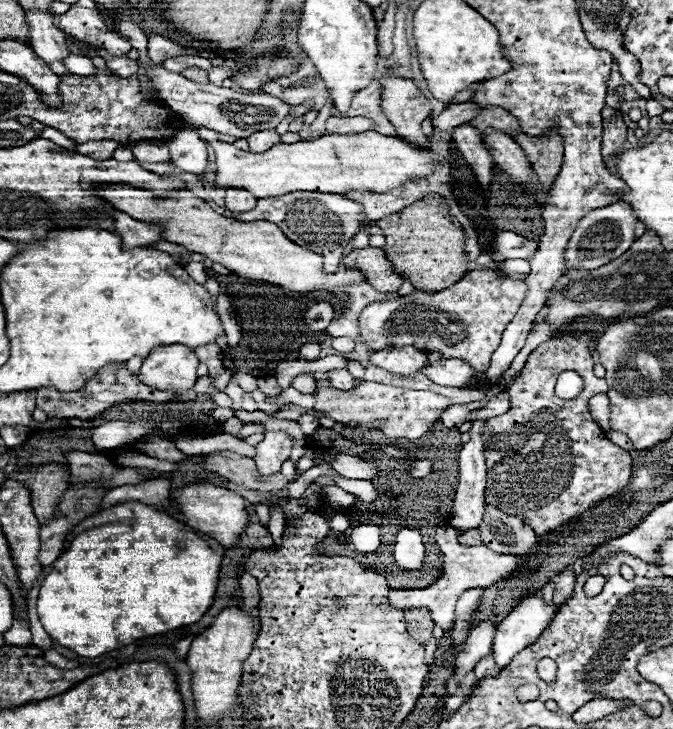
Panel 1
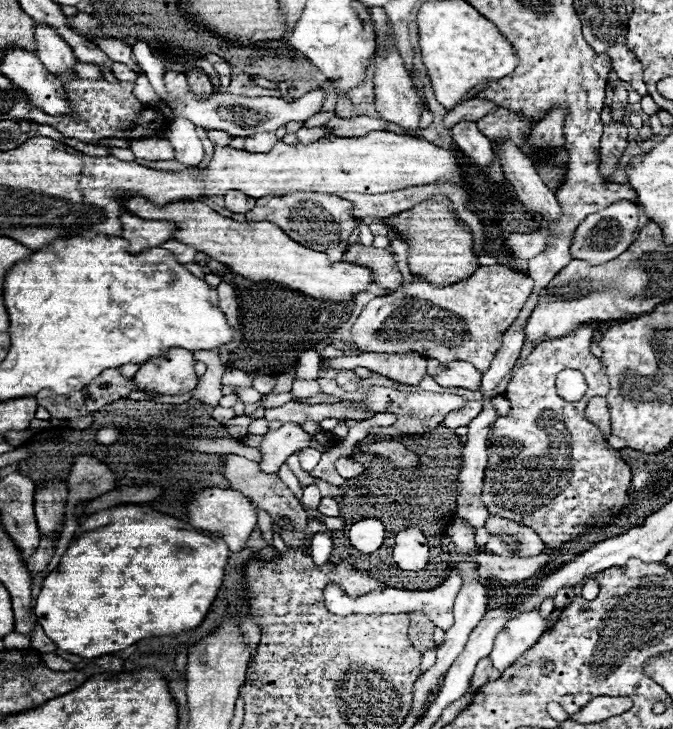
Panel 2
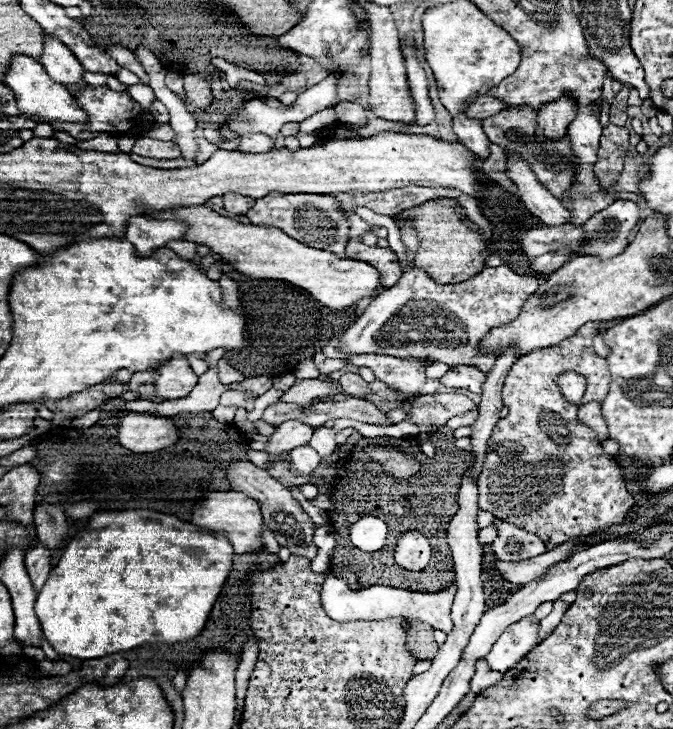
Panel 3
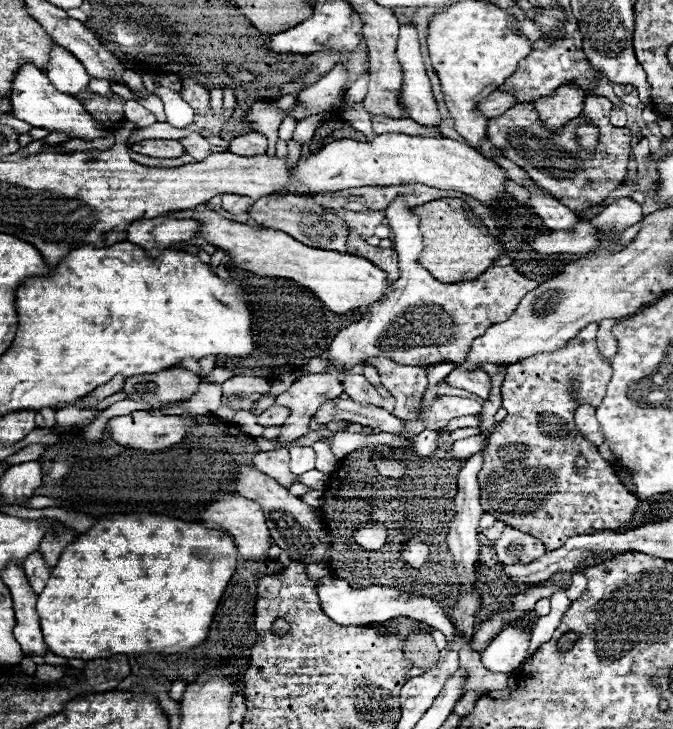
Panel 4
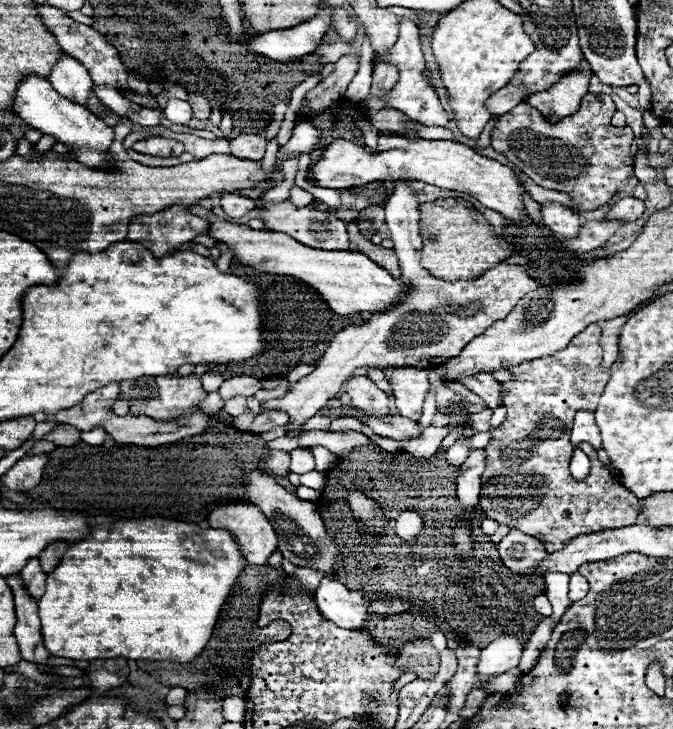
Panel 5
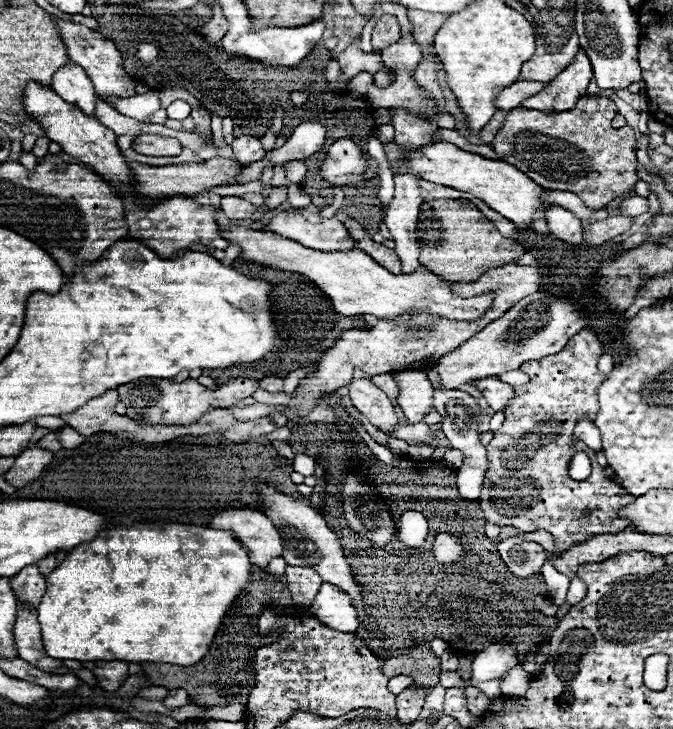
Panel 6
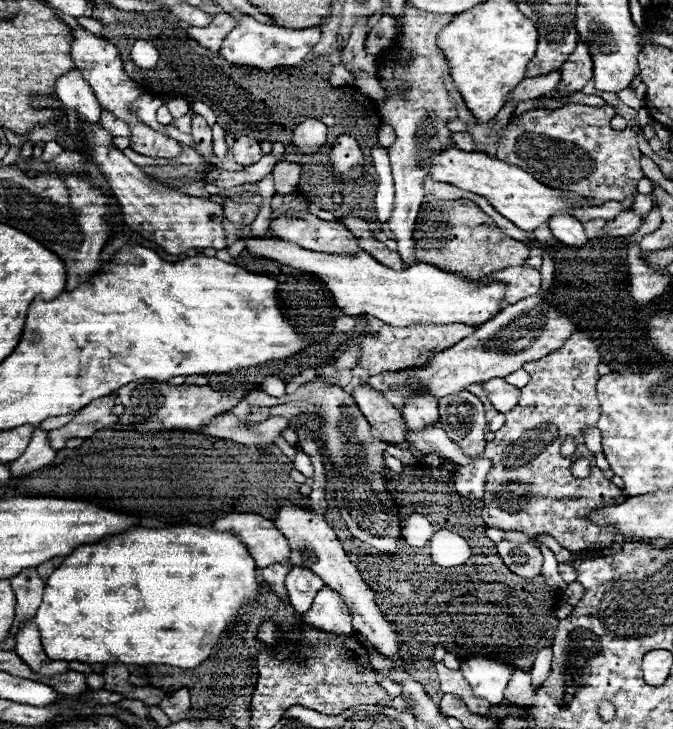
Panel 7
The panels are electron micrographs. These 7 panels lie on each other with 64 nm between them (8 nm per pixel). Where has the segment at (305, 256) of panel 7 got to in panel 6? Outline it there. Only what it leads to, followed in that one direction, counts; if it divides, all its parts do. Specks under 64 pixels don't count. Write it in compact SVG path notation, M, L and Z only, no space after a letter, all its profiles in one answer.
M244 226L220 228L220 236L230 244L240 246L242 258L266 268L298 272L312 280L330 300L338 314L342 316L358 316L372 314L384 320L396 320L402 314L428 312L438 314L448 320L478 320L492 304L494 294L482 294L474 298L460 298L450 292L448 282L440 280L440 276L428 272L426 268L418 268L414 274L392 274L380 264L376 264L362 250L346 250L346 252L322 252L304 248L294 240L286 240L280 234L250 230Z

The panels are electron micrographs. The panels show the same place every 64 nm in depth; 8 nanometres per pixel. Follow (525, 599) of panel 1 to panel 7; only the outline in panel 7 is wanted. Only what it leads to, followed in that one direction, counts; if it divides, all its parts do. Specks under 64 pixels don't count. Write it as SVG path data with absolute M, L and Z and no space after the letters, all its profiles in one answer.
M476 656L466 660L460 666L460 672L478 698L486 698L490 704L500 704L504 700L504 688L512 674L512 666L500 658Z

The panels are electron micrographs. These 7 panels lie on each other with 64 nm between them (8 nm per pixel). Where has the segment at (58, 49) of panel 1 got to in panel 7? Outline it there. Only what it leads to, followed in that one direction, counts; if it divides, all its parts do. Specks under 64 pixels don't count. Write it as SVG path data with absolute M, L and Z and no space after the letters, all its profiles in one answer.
M74 68L74 72L66 72L66 76L60 76L56 82L56 96L66 108L68 126L72 130L82 124L78 118L84 118L86 124L98 124L100 104L96 96L92 96L92 88L88 88L88 82L80 76L78 68Z

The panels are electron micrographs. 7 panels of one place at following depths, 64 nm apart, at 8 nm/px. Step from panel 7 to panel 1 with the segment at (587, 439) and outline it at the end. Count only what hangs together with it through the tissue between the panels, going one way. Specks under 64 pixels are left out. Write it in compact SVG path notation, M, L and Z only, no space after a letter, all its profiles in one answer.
M596 394L590 398L590 414L600 424L600 428L606 432L610 428L610 410L608 410L608 396Z

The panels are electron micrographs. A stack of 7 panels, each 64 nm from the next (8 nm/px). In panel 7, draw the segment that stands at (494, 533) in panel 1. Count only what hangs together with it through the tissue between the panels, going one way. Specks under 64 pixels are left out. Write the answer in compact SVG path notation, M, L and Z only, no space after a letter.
M502 540L500 544L496 544L496 548L498 548L498 554L504 560L504 564L518 576L534 578L540 574L544 558L542 558L540 548L534 546L532 542L518 544L518 542Z

